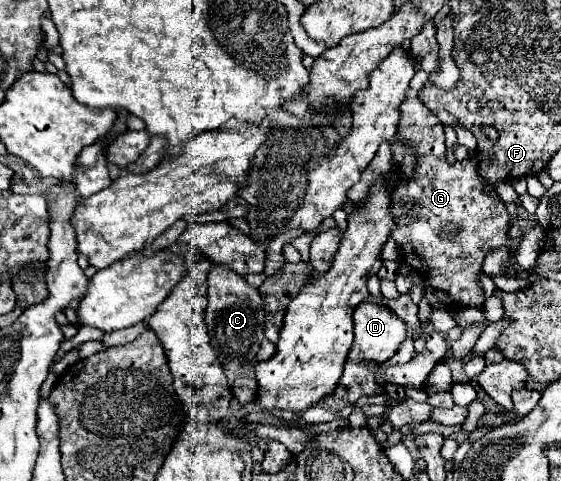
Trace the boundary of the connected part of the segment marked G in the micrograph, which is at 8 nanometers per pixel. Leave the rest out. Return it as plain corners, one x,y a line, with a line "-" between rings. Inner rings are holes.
411,95
403,101
397,137
379,147
373,161
361,173
361,181
349,189
347,197
353,203
363,203
365,197
369,197
369,189
381,181
381,177
391,175
391,145
397,141
405,141
411,149
415,149
417,163
415,173
409,179
397,179
391,189
393,201
389,211
393,211
397,221
391,237
401,249
403,259
415,271
425,271
429,285
449,297
451,309
475,307
483,311
485,289
479,281
479,275
483,273
483,259
497,247
513,249
509,213
495,193
485,193
485,187
491,187
493,183
483,179
477,171
477,151
463,161
453,165
447,163
443,125
435,113
425,109
419,97

